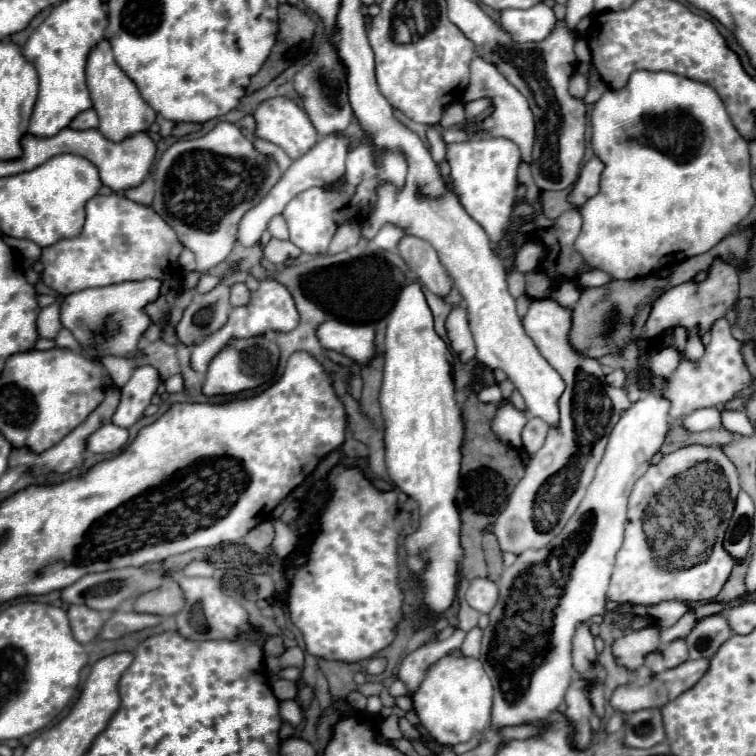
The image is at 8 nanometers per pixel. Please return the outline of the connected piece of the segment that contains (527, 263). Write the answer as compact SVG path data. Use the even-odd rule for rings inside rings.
M528 241L516 255L516 269L520 273L528 273L528 271L534 271L542 259L546 257L546 247L542 245L542 241Z

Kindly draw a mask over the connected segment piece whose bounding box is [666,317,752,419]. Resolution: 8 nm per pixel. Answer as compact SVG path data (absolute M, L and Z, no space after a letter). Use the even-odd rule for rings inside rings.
M724 317L718 319L712 325L710 341L706 345L704 357L700 361L684 359L678 365L678 369L674 371L672 381L670 381L668 389L666 389L666 397L672 403L670 415L674 419L680 419L680 417L684 417L690 411L700 409L700 407L722 407L728 401L732 401L738 393L748 389L750 383L752 383L752 375L750 375L750 371L746 367L742 347L744 347L744 343L732 337L728 321Z

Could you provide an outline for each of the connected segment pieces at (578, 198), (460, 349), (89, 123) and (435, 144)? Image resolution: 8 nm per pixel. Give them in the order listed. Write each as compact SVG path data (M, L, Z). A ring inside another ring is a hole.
M592 157L580 171L578 181L572 187L570 203L576 207L582 207L590 197L594 197L600 191L600 175L604 171L604 163L598 157Z
M454 307L446 319L446 329L448 329L448 339L452 343L452 349L460 355L462 361L474 359L476 347L472 341L472 333L468 329L468 315L464 307Z
M94 109L82 111L80 115L74 117L74 121L70 123L70 127L72 127L72 129L96 129L96 127L98 127L96 111L94 111Z
M434 129L428 131L428 141L430 141L430 153L432 153L434 161L440 165L442 175L444 175L446 181L450 183L450 165L448 165L448 161L446 161L446 143L440 139L440 135L438 135Z

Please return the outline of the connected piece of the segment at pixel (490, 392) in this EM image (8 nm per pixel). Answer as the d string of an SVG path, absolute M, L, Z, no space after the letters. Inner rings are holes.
M498 385L484 387L484 389L478 393L478 399L484 401L484 403L500 403L500 401L502 401L502 391L500 391Z

